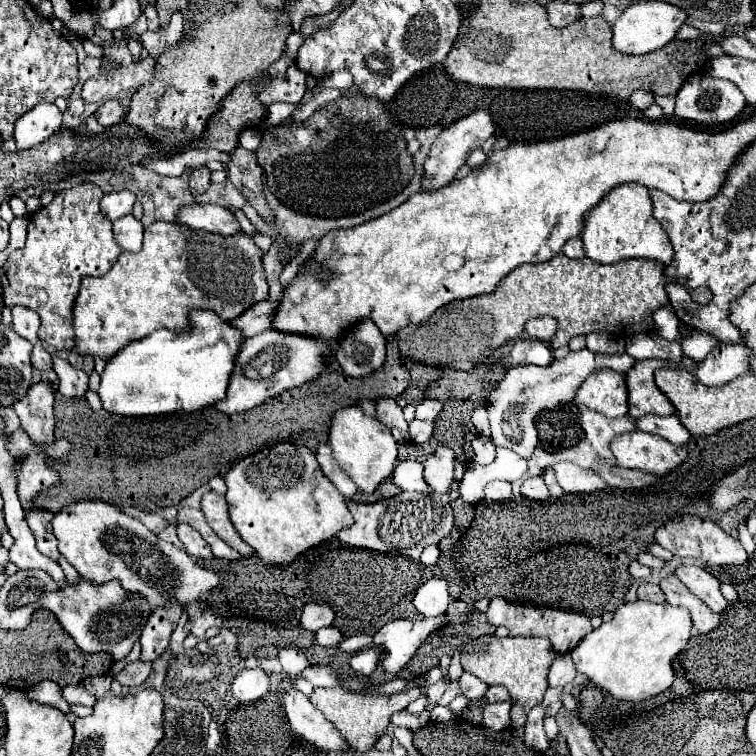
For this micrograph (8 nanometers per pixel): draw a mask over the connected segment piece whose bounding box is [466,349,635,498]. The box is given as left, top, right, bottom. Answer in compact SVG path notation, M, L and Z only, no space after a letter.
M581 349L581 351L571 351L565 359L555 359L551 365L547 367L537 367L537 365L519 365L519 367L511 367L505 377L497 383L497 387L489 393L487 397L487 405L485 408L488 413L489 425L491 425L491 438L484 435L479 435L471 443L473 451L475 453L474 459L466 466L466 471L469 467L485 467L485 473L487 473L487 484L493 481L507 481L512 486L512 497L515 497L515 489L513 495L513 484L519 483L519 487L527 479L528 464L527 460L519 455L533 455L533 449L537 447L537 429L535 429L535 417L541 409L555 409L559 407L561 403L567 403L575 397L577 389L581 387L581 383L585 381L585 377L601 367L609 367L609 369L615 369L619 373L627 373L631 367L635 365L633 357L629 357L627 353L621 353L621 355L597 355L597 353L591 353L587 349Z

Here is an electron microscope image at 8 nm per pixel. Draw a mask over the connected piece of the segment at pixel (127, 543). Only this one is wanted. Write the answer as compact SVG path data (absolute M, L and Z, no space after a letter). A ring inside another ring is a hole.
M79 501L61 509L51 523L61 555L85 581L103 585L115 579L125 591L141 593L149 601L151 613L157 607L169 607L177 601L187 609L197 597L201 597L201 593L219 585L219 577L211 569L197 565L197 561L183 549L159 539L141 521L125 515L115 505L103 501Z

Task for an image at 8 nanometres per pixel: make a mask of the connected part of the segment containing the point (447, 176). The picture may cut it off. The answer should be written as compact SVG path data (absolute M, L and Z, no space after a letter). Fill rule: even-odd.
M475 111L469 117L463 117L459 121L455 121L453 125L449 125L433 143L433 147L429 149L429 155L425 159L425 175L423 175L423 187L425 189L439 189L447 183L451 183L455 179L455 173L459 171L459 167L467 161L469 153L477 147L481 147L491 135L495 133L495 121L487 111Z

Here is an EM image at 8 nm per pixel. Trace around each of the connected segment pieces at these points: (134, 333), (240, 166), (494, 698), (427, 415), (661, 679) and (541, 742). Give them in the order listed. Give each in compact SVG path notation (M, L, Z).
M157 221L145 227L141 251L121 251L117 263L109 269L109 273L101 277L85 277L81 281L81 289L73 307L73 329L77 335L75 349L81 355L109 359L129 341L141 339L167 325L175 325L175 333L189 331L189 313L193 309L215 309L215 313L223 321L231 321L257 301L265 301L267 295L269 285L265 281L263 251L255 245L253 237L249 237L243 231L235 233L233 237L221 237L217 233Z
M237 147L231 155L229 161L229 179L231 183L247 197L251 207L269 223L273 225L275 221L275 211L269 207L263 195L263 185L261 185L263 169L257 163L255 155L243 147Z
M493 685L493 687L489 687L487 692L485 693L485 703L499 703L499 701L511 701L511 697L509 697L509 691L505 689L505 687L497 687L497 685Z
M423 399L417 405L417 419L421 421L433 421L441 411L441 403L437 399Z
M637 599L633 603L619 605L611 621L601 623L601 627L587 633L579 641L579 645L571 651L571 657L577 671L585 673L597 687L611 693L613 699L645 701L671 687L675 679L671 661L679 651L685 649L689 637L691 637L691 617L685 607L673 607L669 603L649 603L649 601Z
M535 705L529 711L527 725L525 725L525 745L535 749L535 751L541 751L541 753L549 747L549 739L545 737L543 727L541 727L543 717L545 717L545 707L543 705Z

